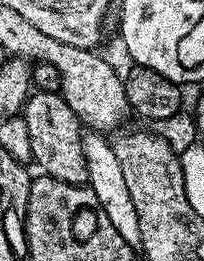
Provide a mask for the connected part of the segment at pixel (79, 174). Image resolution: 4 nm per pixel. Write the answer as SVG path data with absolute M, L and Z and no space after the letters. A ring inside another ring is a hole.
M40 90L31 92L23 104L22 116L28 131L30 157L41 168L39 170L45 176L60 179L61 182L73 185L85 184L88 175L80 120L62 95Z

